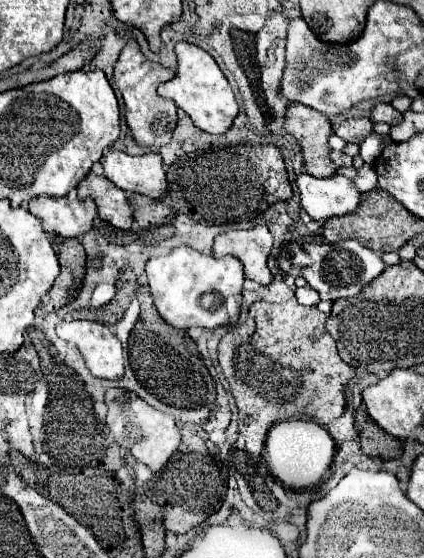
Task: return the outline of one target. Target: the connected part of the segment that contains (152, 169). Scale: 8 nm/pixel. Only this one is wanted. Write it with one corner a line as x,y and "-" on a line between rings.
111,149
101,159
101,163
105,169
105,177
123,191
143,193
157,199
167,189
165,169
159,153
127,155
123,151

